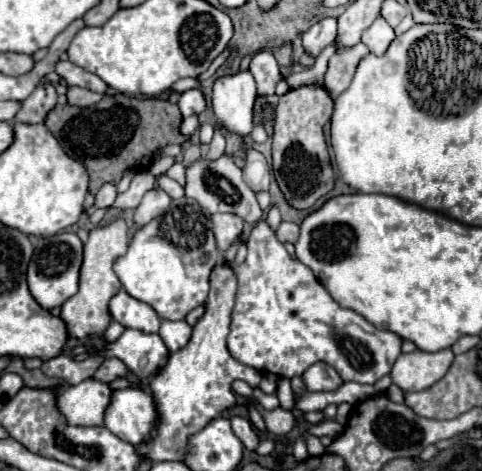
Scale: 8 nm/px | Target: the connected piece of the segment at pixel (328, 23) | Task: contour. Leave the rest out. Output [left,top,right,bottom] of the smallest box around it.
[302,17,338,57]

